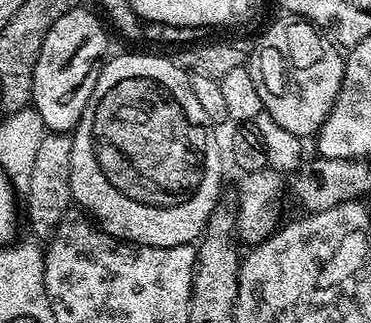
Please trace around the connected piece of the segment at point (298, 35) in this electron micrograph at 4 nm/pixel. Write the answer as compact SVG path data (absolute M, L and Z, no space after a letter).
M303 19L288 20L292 21L274 22L257 39L252 53L250 49L247 54L246 68L250 71L250 79L254 79L254 87L258 90L258 99L262 99L264 111L270 113L271 118L278 123L279 127L284 127L296 137L308 139L320 132L322 123L334 107L336 96L340 94L345 58L341 50L312 22Z

